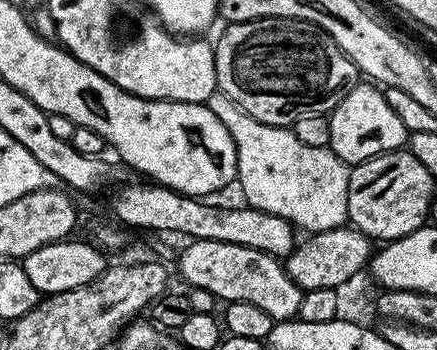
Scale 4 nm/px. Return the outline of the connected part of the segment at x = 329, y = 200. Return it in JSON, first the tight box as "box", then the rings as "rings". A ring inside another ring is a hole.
{"box":[205,92,351,234],"rings":[[[216,92],[209,96],[205,105],[229,132],[235,145],[235,172],[237,186],[243,189],[242,201],[248,206],[261,212],[269,212],[273,216],[281,216],[292,227],[303,232],[320,234],[344,225],[348,221],[349,208],[349,176],[351,166],[343,162],[327,146],[310,147],[297,138],[291,128],[285,126],[270,126],[261,120],[253,120],[253,116],[246,114],[243,109],[229,96]]]}

